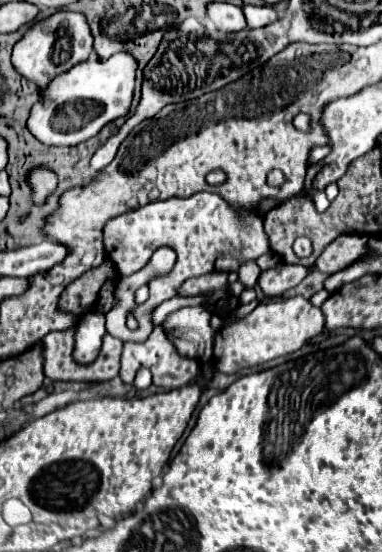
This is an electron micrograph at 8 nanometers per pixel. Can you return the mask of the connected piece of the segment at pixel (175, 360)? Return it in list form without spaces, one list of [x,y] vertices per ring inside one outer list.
[[[157,325],[157,327],[153,329],[151,337],[149,337],[145,343],[129,343],[129,341],[123,343],[123,355],[121,355],[119,372],[121,379],[125,383],[133,385],[136,373],[139,369],[149,369],[149,371],[153,373],[153,383],[155,383],[157,387],[177,389],[177,387],[187,385],[191,379],[195,379],[195,375],[199,373],[199,361],[181,355],[181,353],[177,351],[177,347],[173,345],[173,341],[167,337],[165,327],[163,327],[163,325]]]

